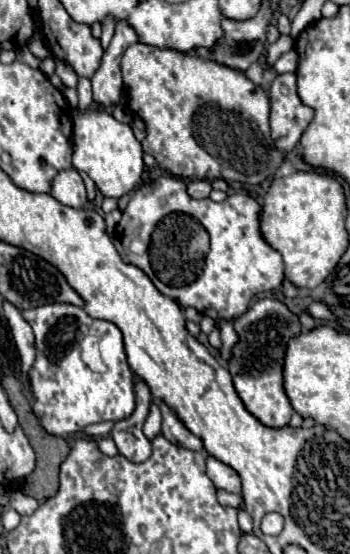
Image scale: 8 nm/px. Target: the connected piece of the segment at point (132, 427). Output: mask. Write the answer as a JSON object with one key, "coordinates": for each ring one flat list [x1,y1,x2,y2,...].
{"coordinates":[[133,376,133,384,135,384,137,408,129,418,115,422,111,436,119,448,119,454,123,454,127,460,139,464,151,456,151,442,141,432,143,422,151,408,151,392,149,392,149,386,139,376]]}

